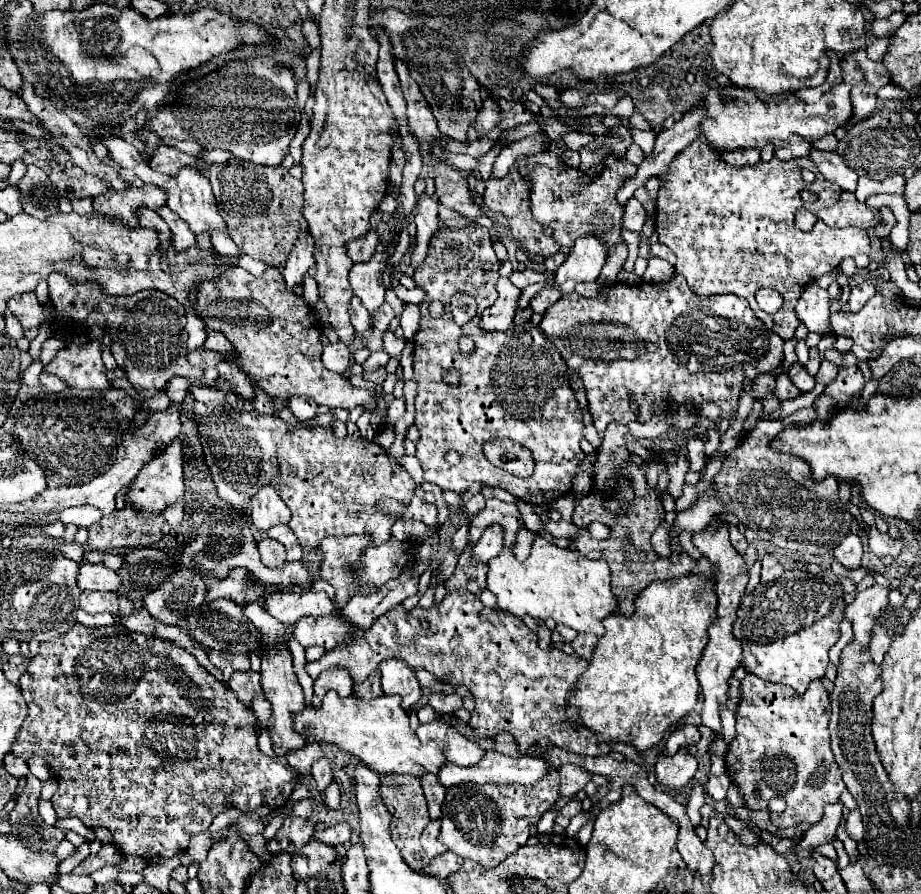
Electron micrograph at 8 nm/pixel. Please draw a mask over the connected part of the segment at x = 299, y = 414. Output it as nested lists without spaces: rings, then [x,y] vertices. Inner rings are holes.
[[[291,397],[289,409],[301,421],[309,421],[317,415],[317,403],[311,397]]]

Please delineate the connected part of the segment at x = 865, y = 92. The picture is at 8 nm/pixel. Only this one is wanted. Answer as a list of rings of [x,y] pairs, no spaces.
[[[855,51],[845,57],[841,63],[843,81],[851,85],[851,103],[853,103],[853,117],[849,123],[859,123],[865,117],[871,117],[877,103],[877,89],[889,83],[889,73],[879,61],[867,59],[865,51]]]

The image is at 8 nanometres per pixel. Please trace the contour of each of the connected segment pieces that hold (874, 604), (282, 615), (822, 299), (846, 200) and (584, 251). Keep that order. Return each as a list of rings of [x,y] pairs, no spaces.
[[[873,585],[861,593],[857,593],[855,601],[845,607],[845,619],[853,625],[853,639],[859,645],[869,645],[873,637],[873,627],[879,613],[887,605],[889,589],[881,585]]]
[[[285,591],[275,593],[271,601],[267,601],[267,611],[283,621],[287,627],[295,625],[305,615],[313,617],[323,617],[323,615],[337,615],[337,605],[327,597],[327,593],[315,593],[315,591],[303,591],[303,593],[293,593]]]
[[[811,281],[811,285],[807,285],[807,289],[801,293],[795,310],[799,321],[811,333],[829,335],[831,333],[830,305],[829,293],[821,289],[815,281]]]
[[[843,191],[841,199],[831,207],[817,213],[829,227],[861,227],[871,229],[879,225],[879,209],[871,209],[857,201],[855,193]]]
[[[581,237],[571,247],[565,263],[555,271],[553,287],[561,293],[571,293],[577,283],[595,281],[607,259],[607,249],[595,237]]]

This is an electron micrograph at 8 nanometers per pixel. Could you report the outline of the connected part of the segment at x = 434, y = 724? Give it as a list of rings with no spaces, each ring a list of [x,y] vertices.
[[[441,719],[431,721],[427,725],[419,725],[415,733],[421,743],[427,743],[427,741],[441,743],[445,747],[443,749],[445,759],[459,767],[477,765],[485,755],[485,751],[475,741],[463,737],[453,725],[441,721]]]

